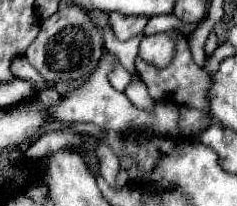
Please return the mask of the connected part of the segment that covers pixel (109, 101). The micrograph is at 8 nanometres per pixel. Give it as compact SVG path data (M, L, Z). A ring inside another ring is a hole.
M106 53L100 59L98 69L92 73L92 77L84 85L80 85L78 89L70 91L64 97L60 97L58 103L48 107L48 117L58 121L58 123L94 123L100 129L116 131L116 133L124 133L126 129L134 129L134 131L166 135L166 137L184 137L178 131L178 115L180 115L180 111L176 107L164 105L164 103L156 103L154 111L148 113L148 111L142 111L142 109L134 107L124 93L116 91L110 85L108 73L114 69L116 63L118 63L118 57L114 53Z

